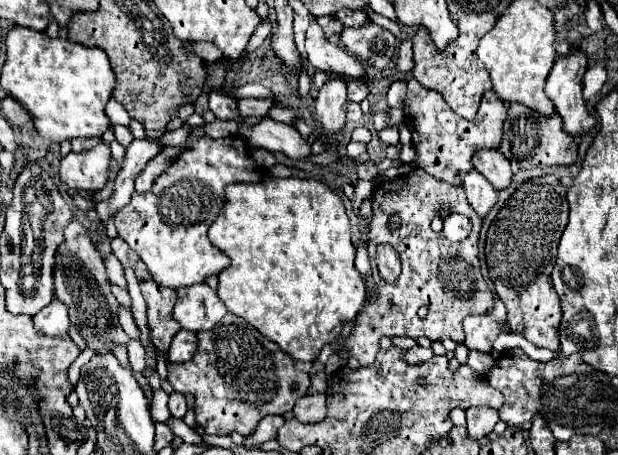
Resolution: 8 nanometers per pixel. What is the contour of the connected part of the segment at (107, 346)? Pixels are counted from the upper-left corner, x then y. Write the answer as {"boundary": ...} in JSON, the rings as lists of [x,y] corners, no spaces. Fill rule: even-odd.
{"boundary":[[[72,221],[66,227],[66,241],[60,245],[56,255],[56,271],[54,271],[54,293],[56,299],[68,305],[70,323],[80,331],[86,345],[94,351],[94,355],[114,351],[116,345],[128,345],[130,337],[120,327],[118,319],[118,301],[110,291],[110,279],[104,269],[104,261],[94,247],[88,231]]]}

